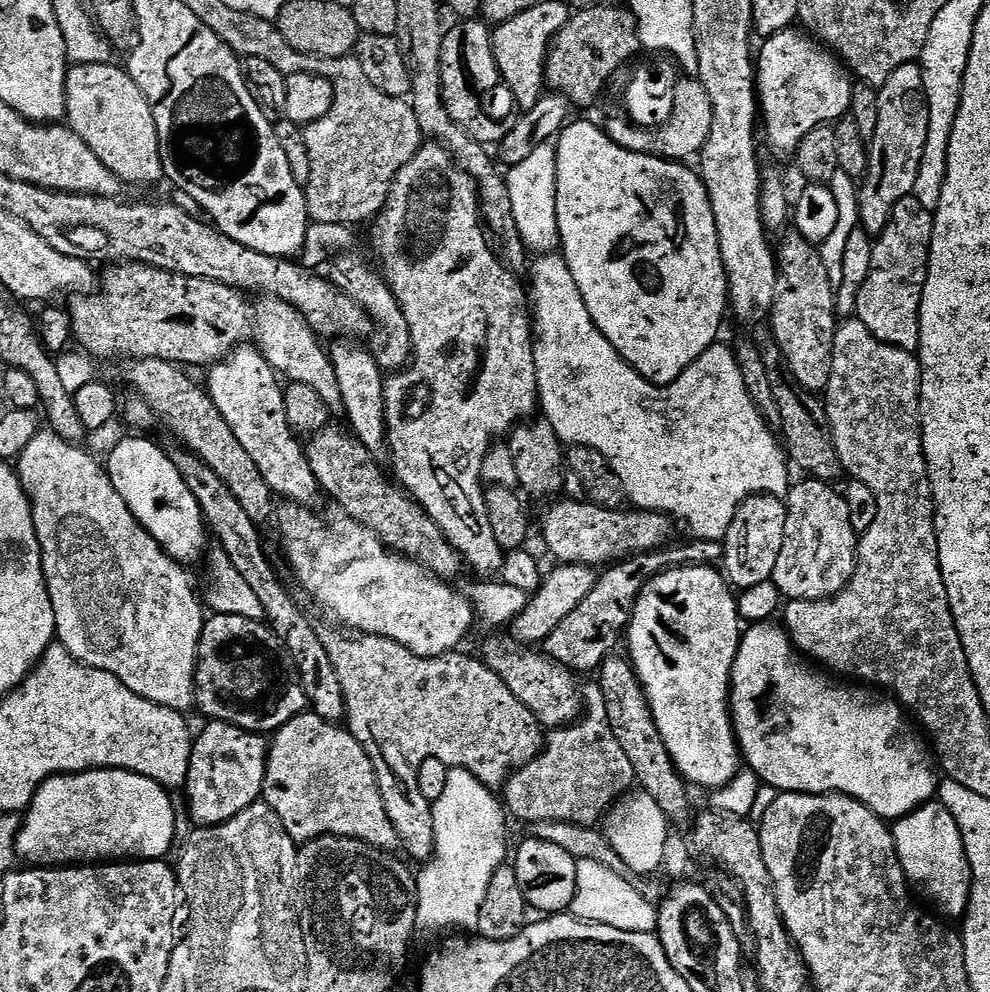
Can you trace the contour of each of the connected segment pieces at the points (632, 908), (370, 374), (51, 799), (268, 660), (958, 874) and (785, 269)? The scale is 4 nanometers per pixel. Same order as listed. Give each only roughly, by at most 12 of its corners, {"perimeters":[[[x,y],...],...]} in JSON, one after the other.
{"perimeters":[[[598,862],[576,865],[571,915],[655,933],[657,905]],[[352,338],[331,345],[339,407],[366,450],[383,453],[385,373]],[[121,768],[49,776],[32,866],[164,860],[169,791]],[[205,619],[196,704],[274,734],[309,711],[300,667],[267,623]],[[929,802],[895,821],[904,879],[941,917],[968,910],[958,822]],[[778,244],[772,336],[804,391],[825,391],[838,327],[817,245]]]}

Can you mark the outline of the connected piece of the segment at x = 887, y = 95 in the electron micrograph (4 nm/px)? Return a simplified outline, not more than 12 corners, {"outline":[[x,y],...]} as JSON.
{"outline":[[919,63],[878,88],[858,192],[872,238],[913,195],[930,110]]}

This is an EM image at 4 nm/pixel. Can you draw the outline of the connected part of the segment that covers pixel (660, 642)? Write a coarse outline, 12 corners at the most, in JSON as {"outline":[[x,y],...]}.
{"outline":[[712,566],[644,585],[630,663],[673,767],[721,790],[742,768],[742,621]]}

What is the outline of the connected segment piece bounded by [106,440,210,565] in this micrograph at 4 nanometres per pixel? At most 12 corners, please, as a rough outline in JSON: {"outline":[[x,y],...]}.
{"outline":[[124,440],[114,490],[181,565],[209,547],[204,512],[167,451]]}

